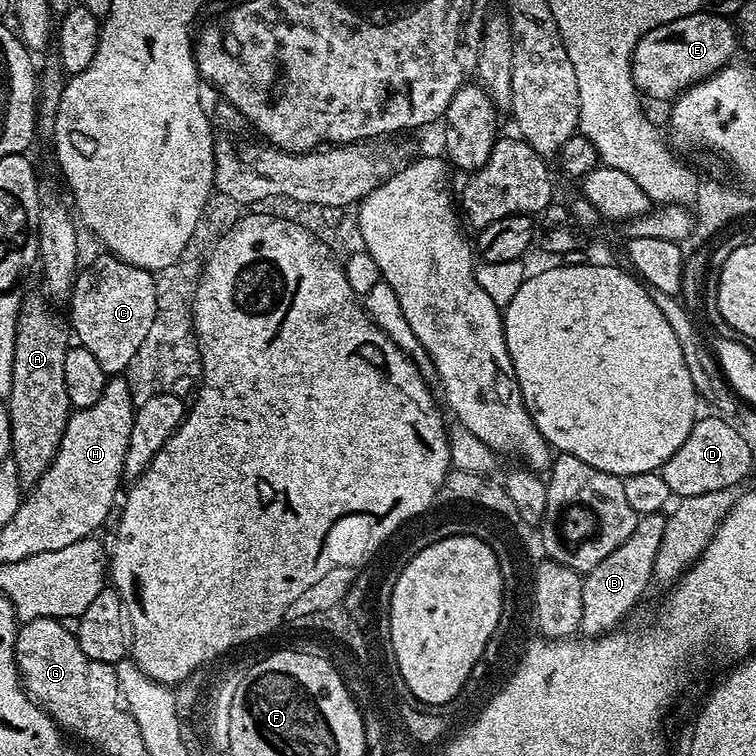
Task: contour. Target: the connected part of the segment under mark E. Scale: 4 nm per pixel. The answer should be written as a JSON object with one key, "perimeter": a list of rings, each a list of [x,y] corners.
{"perimeter":[[[698,11],[686,14],[686,18],[674,18],[674,22],[666,22],[654,30],[650,30],[640,39],[638,46],[634,46],[632,55],[632,81],[637,92],[648,96],[652,100],[665,100],[671,102],[680,93],[710,78],[719,68],[725,68],[733,59],[738,49],[738,33],[736,25],[727,16],[719,16],[713,12]]]}

